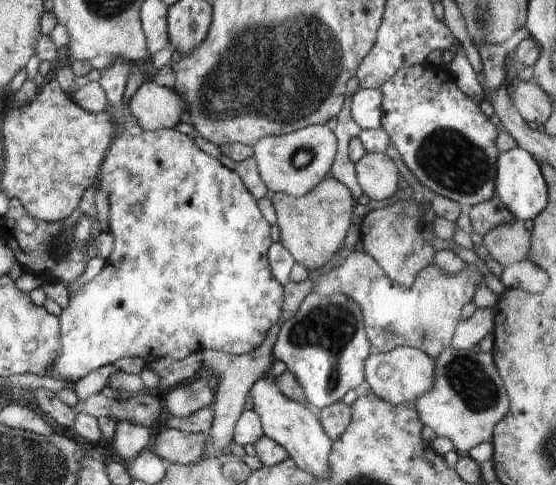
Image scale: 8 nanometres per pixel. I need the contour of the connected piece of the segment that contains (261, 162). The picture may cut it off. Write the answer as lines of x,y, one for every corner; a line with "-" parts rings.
326,124
309,125
286,135
261,137
254,146
254,157
259,174
269,190
302,197
329,176
337,149
337,137

